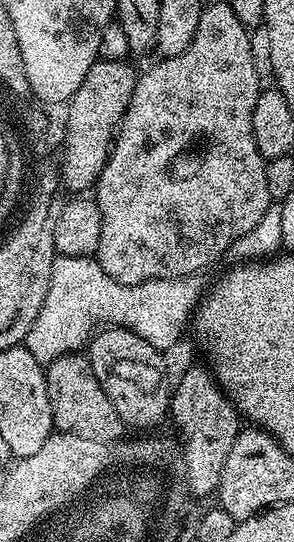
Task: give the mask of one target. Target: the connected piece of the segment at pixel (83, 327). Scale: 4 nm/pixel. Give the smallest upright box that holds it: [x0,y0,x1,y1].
[26,255,206,366]

